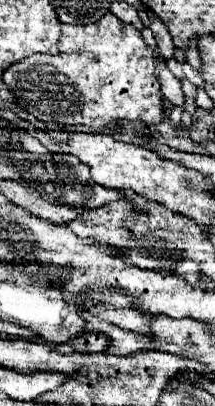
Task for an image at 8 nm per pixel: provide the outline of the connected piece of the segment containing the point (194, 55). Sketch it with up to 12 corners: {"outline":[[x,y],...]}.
{"outline":[[197,37],[189,39],[185,59],[199,69]]}

